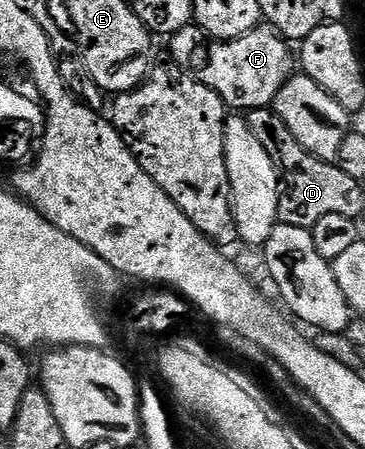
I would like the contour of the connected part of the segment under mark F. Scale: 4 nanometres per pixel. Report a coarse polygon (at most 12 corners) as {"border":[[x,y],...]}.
{"border":[[274,27],[179,29],[172,62],[237,113],[272,108],[295,71]]}

